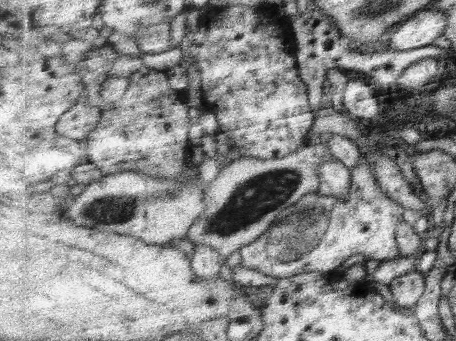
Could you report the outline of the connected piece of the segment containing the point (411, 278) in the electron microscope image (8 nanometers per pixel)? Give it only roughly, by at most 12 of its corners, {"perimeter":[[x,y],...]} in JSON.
{"perimeter":[[418,270],[392,281],[399,306],[414,308],[427,289]]}

